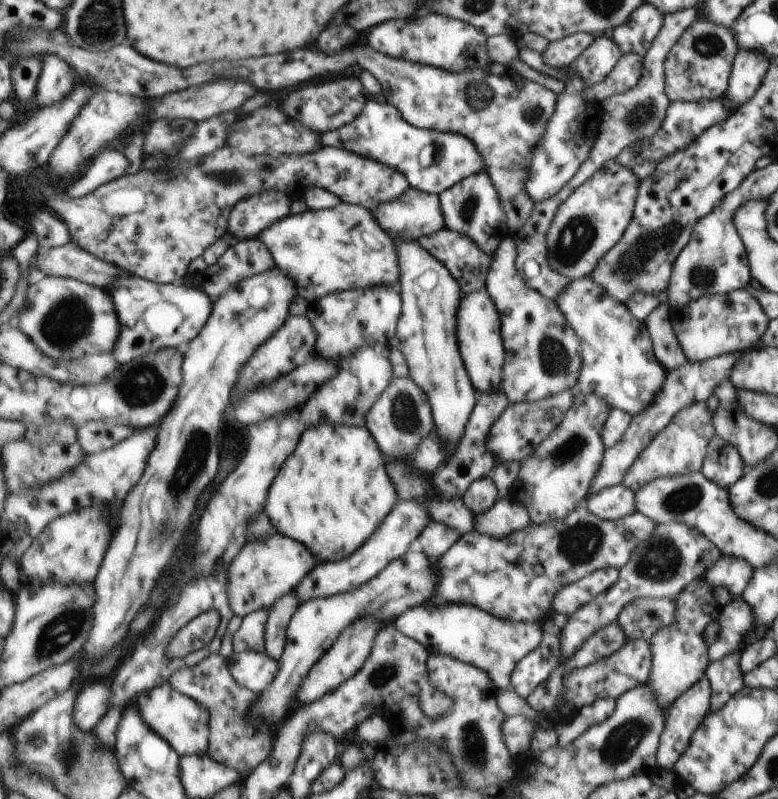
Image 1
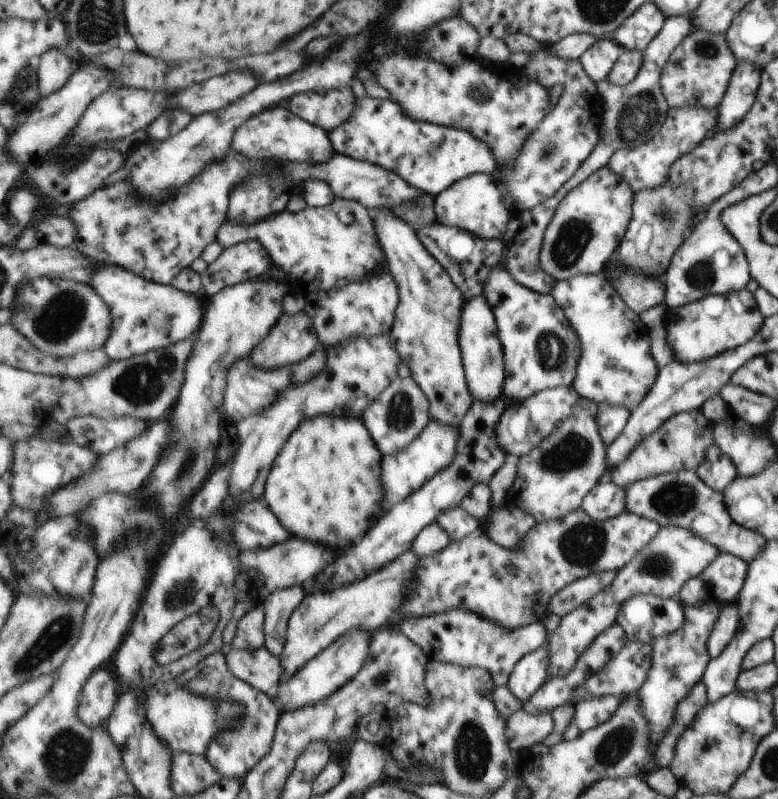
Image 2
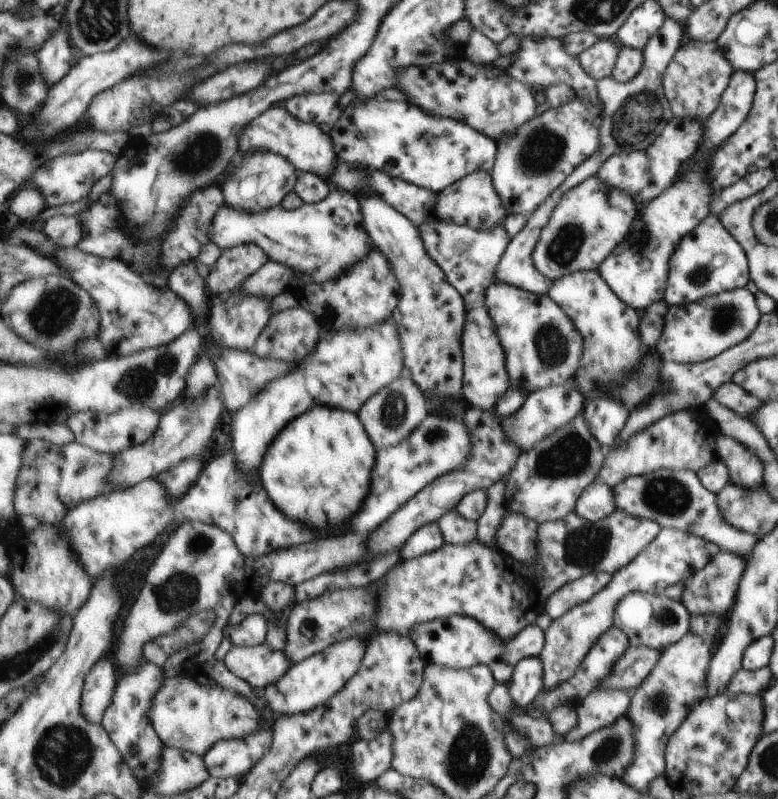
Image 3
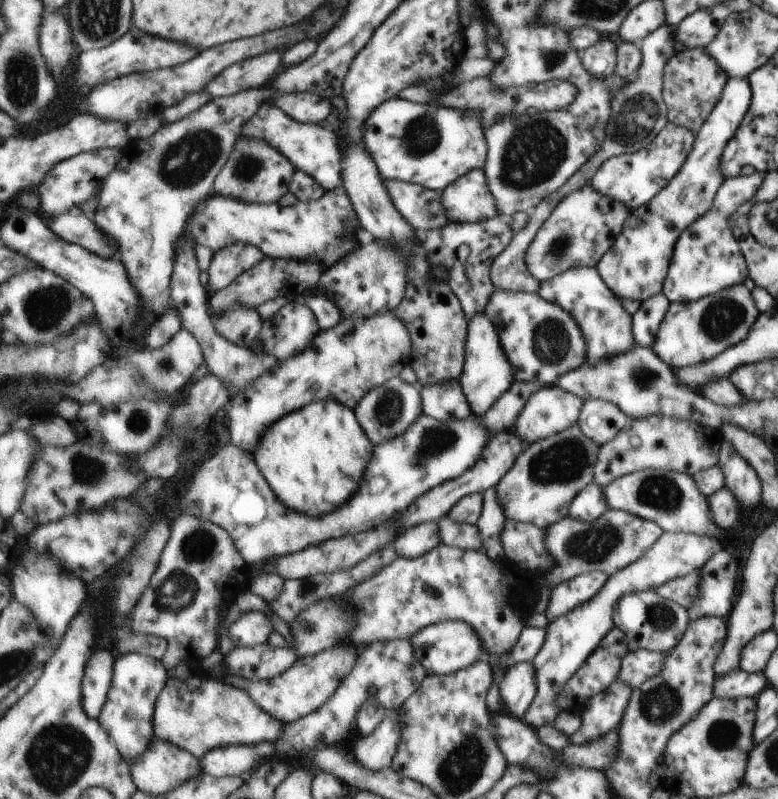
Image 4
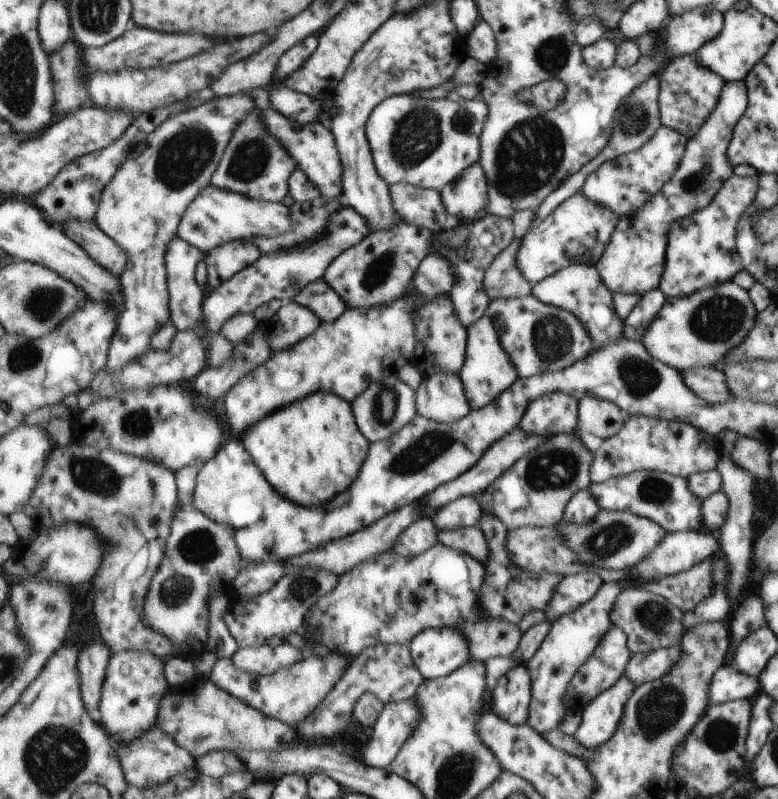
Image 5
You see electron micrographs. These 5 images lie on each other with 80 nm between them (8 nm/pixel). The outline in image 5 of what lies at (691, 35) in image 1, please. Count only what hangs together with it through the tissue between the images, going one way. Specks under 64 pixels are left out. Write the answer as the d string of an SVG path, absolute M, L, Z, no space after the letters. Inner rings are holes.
M696 53L672 58L661 68L657 77L659 81L657 102L662 126L680 132L687 139L693 137L713 112L721 96L721 90L725 87L723 78L704 67Z

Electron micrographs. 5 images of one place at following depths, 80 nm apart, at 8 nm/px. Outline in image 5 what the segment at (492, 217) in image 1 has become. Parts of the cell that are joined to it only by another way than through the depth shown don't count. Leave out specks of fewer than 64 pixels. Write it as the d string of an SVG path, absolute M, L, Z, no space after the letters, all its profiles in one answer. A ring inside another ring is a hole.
M479 162L441 191L453 222L472 222L489 215L489 184L486 170Z

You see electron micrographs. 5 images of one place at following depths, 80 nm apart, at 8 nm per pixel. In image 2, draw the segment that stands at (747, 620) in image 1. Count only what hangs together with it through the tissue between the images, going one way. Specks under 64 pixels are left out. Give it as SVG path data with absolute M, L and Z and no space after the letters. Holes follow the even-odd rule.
M736 602L720 606L717 620L714 621L713 632L710 633L707 650L710 658L719 656L724 646L734 636L734 632L740 625L738 617L738 606Z

